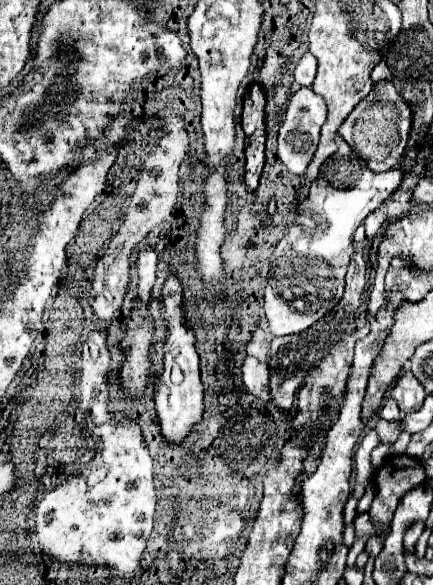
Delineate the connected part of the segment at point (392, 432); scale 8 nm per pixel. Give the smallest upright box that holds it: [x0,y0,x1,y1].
[376,417,402,443]

